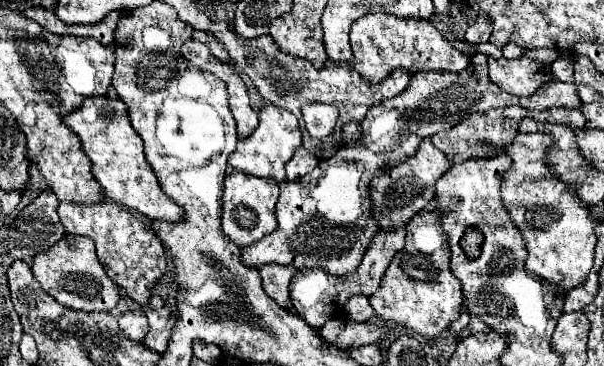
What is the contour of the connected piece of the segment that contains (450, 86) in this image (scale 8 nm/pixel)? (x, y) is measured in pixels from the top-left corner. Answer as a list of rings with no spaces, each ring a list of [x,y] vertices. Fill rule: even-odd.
[[[483,53],[472,57],[468,68],[459,73],[429,71],[413,75],[409,87],[399,97],[385,99],[369,109],[367,117],[361,121],[363,139],[359,143],[341,147],[331,159],[321,159],[303,179],[279,183],[281,195],[275,207],[277,229],[241,249],[243,265],[259,269],[267,263],[275,263],[295,267],[297,271],[323,269],[333,275],[355,273],[367,245],[379,231],[379,225],[371,217],[369,183],[375,175],[381,175],[383,167],[415,155],[423,137],[451,129],[469,113],[509,105],[519,105],[529,111],[545,111],[553,105],[579,109],[583,103],[579,103],[575,87],[575,83],[561,83],[555,99],[547,93],[547,87],[539,87],[539,91],[529,97],[507,95],[501,87],[491,83],[487,75],[487,55]]]

